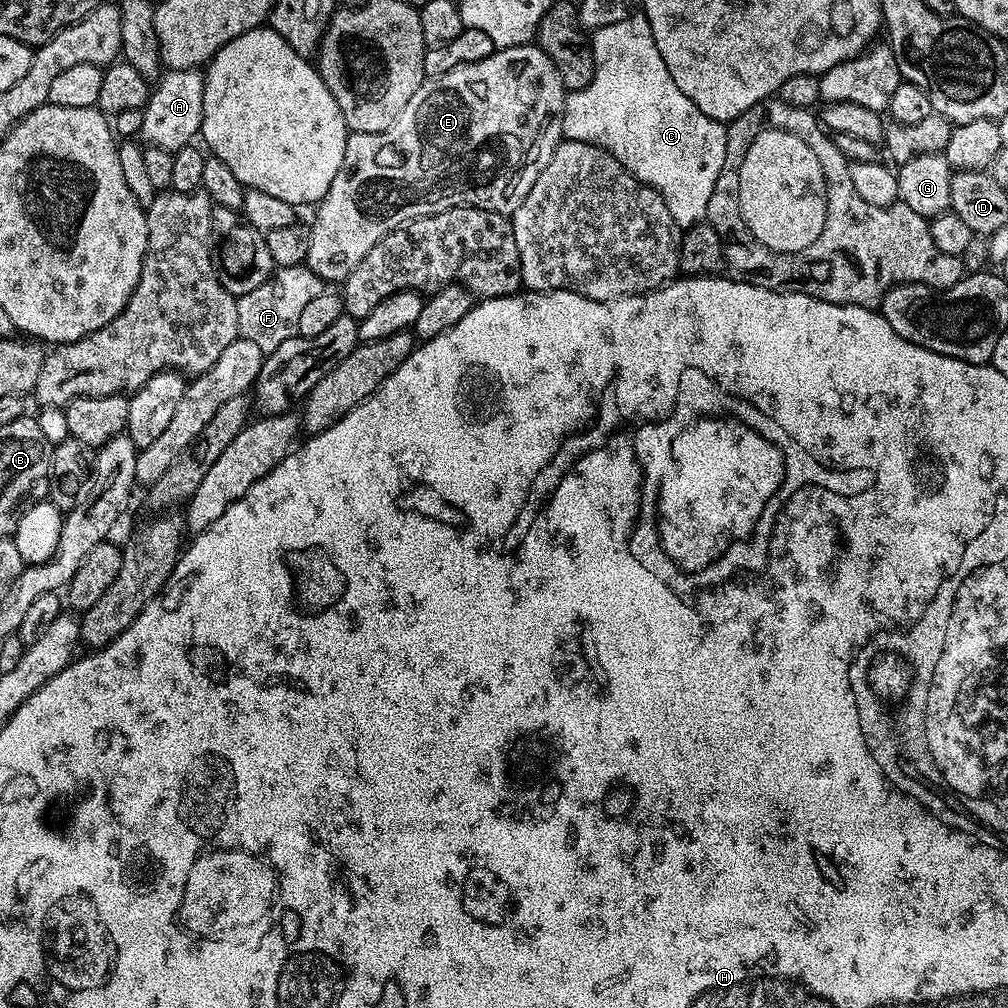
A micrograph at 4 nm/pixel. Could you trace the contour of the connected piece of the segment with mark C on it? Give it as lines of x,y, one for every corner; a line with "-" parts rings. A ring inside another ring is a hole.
630,14
625,20
595,29
590,36
590,47
594,54
594,78
590,86
565,95
563,139
593,144
618,158
634,178
660,194
677,229
701,223
708,215
710,194
714,194
718,174
726,162
727,127
721,121
702,114
702,110
698,110
698,106
694,106
694,102
674,86
670,70
666,70
666,62
662,62
662,54
658,54
647,16

